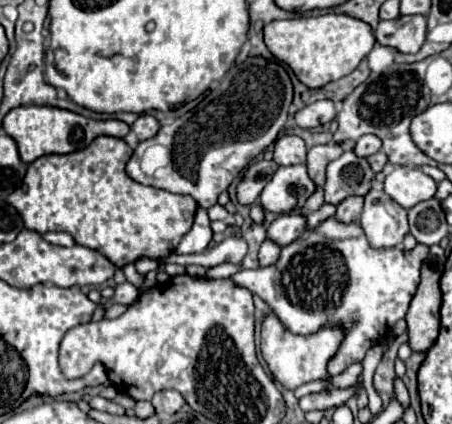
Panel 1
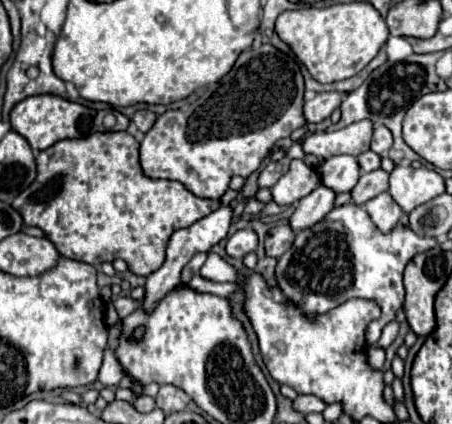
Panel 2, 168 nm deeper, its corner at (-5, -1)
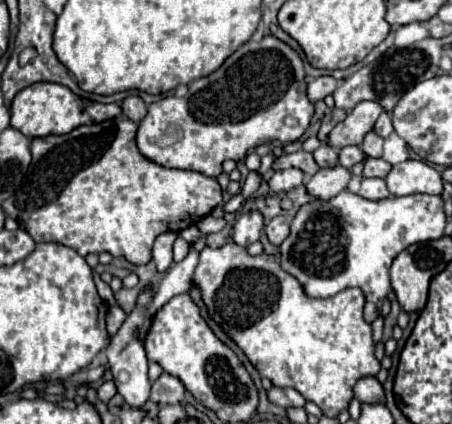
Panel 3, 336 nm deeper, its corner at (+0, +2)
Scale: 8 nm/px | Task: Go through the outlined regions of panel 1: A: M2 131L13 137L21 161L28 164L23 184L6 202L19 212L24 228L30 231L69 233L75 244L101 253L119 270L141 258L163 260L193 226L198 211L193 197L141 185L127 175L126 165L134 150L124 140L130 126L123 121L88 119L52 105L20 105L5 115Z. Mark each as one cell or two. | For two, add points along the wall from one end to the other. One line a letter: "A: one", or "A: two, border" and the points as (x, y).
A: two, border (123, 139), (108, 134), (100, 134), (83, 148), (62, 154), (43, 154), (28, 164)

